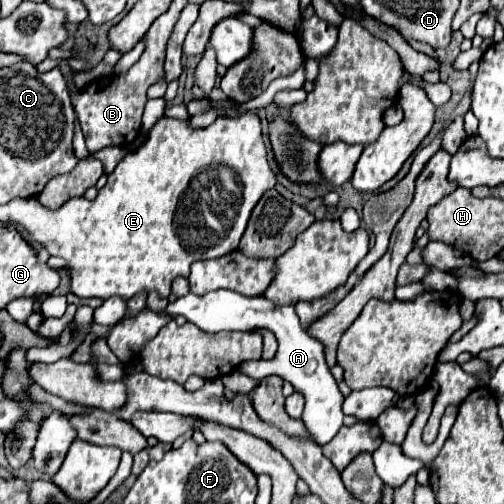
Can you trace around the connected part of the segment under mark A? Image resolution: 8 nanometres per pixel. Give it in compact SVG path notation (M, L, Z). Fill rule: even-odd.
M222 288L222 290L208 292L204 296L186 294L174 302L170 302L166 306L166 312L170 316L182 314L188 322L200 326L206 332L251 331L255 328L272 330L278 338L278 352L272 358L272 362L242 362L238 370L254 380L262 380L268 374L278 374L280 378L288 380L294 386L294 390L300 390L306 398L302 420L310 432L310 438L316 444L324 446L338 434L338 430L342 428L342 418L344 418L344 412L342 412L344 396L324 360L324 344L320 340L312 338L300 326L294 306L276 306L270 300L266 300L264 296L252 298L252 296L244 296L234 290Z

